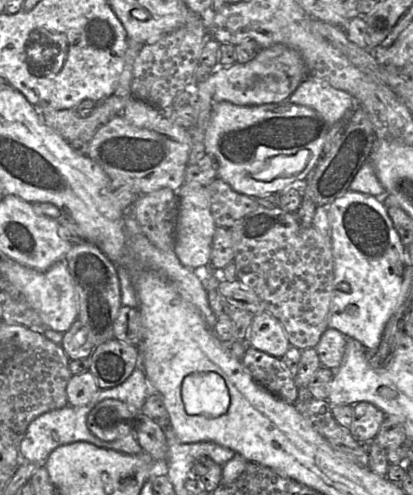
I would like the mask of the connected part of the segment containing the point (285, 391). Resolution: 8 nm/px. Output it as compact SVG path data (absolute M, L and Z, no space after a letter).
M247 345L242 364L254 380L272 394L290 404L298 400L299 389L295 379L282 363L281 358Z

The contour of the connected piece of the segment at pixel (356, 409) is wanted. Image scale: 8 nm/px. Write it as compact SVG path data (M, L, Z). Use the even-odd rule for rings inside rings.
M369 402L353 405L353 421L350 433L356 440L373 441L386 414Z

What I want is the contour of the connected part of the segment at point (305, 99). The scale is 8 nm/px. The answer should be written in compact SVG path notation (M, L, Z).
M306 77L287 101L313 109L328 128L356 104L348 92L313 77Z

